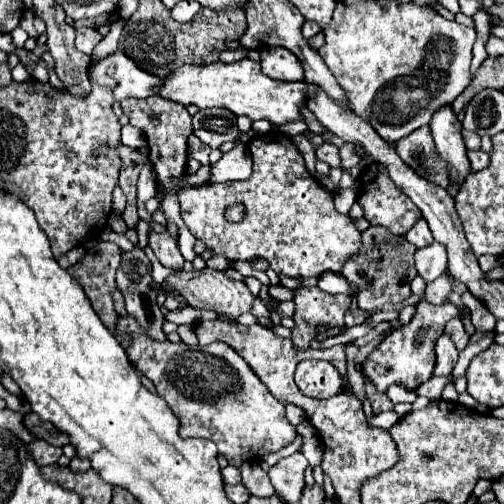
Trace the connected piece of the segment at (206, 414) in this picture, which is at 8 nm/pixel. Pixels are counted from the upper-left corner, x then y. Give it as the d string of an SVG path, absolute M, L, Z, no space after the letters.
M130 315L120 317L118 333L124 337L126 333L134 335L134 345L128 349L130 361L156 385L160 397L166 399L170 409L180 417L180 435L182 437L202 437L210 439L218 445L218 453L228 459L230 465L240 467L244 461L252 461L262 455L270 455L280 451L282 447L294 441L294 425L288 421L284 405L268 391L268 387L252 373L248 363L224 343L210 343L210 345L186 345L186 343L156 343L140 329L138 321Z

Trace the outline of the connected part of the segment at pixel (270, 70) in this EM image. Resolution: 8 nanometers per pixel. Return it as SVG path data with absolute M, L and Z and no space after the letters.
M272 47L272 49L260 49L262 53L262 69L268 77L276 81L304 81L304 69L300 59L284 49L284 47Z

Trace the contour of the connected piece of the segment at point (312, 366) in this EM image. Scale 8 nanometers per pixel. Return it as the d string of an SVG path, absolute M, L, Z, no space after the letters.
M302 361L294 373L296 385L308 395L328 399L342 393L344 375L328 361Z

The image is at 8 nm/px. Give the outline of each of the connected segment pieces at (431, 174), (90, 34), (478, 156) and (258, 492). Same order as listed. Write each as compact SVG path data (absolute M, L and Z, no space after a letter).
M428 125L416 129L416 133L410 133L404 137L404 141L398 141L396 151L406 165L412 165L412 169L416 169L416 173L428 177L432 183L448 187L448 173L444 173L444 161L440 161L434 149Z
M81 27L76 29L75 46L78 51L91 55L95 46L103 39L97 29Z
M482 149L480 151L468 151L468 155L470 155L470 163L472 163L474 171L484 169L488 165L488 161L490 161L490 155L486 151L482 151Z
M258 463L242 465L240 473L242 473L244 487L248 487L252 495L256 495L256 497L272 497L272 495L276 495L276 491L272 489L268 473Z

